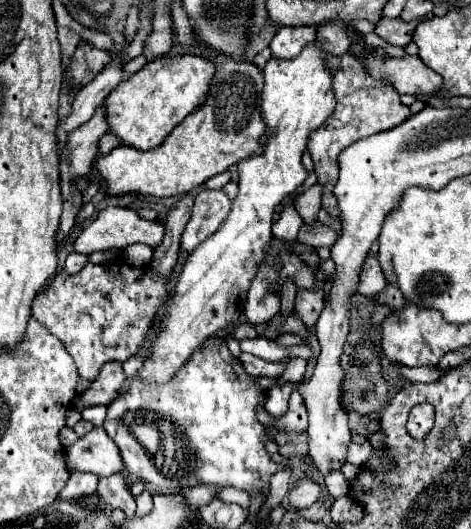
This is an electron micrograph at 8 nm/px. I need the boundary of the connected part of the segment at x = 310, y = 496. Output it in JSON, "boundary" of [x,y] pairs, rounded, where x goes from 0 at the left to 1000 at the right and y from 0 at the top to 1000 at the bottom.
{"boundary":[[[641,905],[641,909],[611,932],[611,951],[616,951],[628,966],[637,966],[637,962],[658,958],[658,955],[675,943],[675,936],[679,936],[679,921],[675,921],[667,909],[658,909],[658,905]]]}

